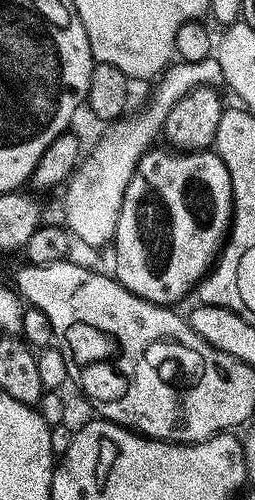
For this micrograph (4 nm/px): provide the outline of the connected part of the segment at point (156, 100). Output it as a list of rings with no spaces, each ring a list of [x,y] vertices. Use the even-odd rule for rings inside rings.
[[[216,57],[206,59],[204,62],[183,63],[180,61],[171,64],[155,84],[157,87],[152,95],[151,103],[139,115],[123,117],[105,128],[106,136],[102,139],[102,155],[106,158],[106,171],[101,171],[98,168],[98,159],[96,156],[88,156],[87,154],[78,164],[77,171],[69,179],[68,186],[64,191],[66,192],[66,220],[64,220],[64,223],[71,236],[77,242],[79,239],[86,247],[104,247],[106,245],[108,247],[110,244],[113,244],[114,236],[118,234],[118,218],[122,212],[128,185],[138,171],[138,166],[143,155],[155,146],[154,138],[159,138],[163,134],[166,118],[172,113],[172,109],[193,90],[199,87],[217,88],[224,82],[223,69],[221,69]]]

